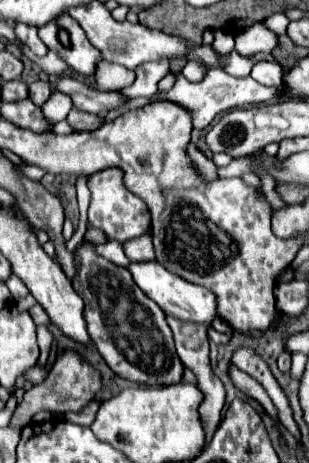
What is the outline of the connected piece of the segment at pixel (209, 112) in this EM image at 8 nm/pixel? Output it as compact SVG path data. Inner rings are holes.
M208 72L208 74L204 76L204 80L198 82L198 84L192 84L192 82L188 82L182 74L178 74L178 76L176 76L176 84L174 84L174 88L172 88L170 92L166 92L166 94L158 92L156 96L144 98L144 100L130 100L130 102L124 104L122 108L108 112L103 119L104 123L111 122L118 118L118 116L130 112L130 110L138 110L138 108L142 108L142 106L146 106L146 104L150 104L150 102L156 102L156 100L172 100L174 104L178 104L178 106L182 106L182 108L188 108L188 112L190 112L190 116L192 116L194 128L202 130L202 128L206 128L206 126L208 126L220 112L224 112L224 110L238 108L238 106L252 106L252 104L268 104L268 102L274 100L274 96L280 96L283 91L282 85L278 86L278 88L270 88L270 86L262 86L262 84L254 82L252 78L238 78L238 76L230 76L230 74L226 74L226 72L212 72L212 74L216 74L216 76L214 76L216 80L210 82L210 72Z

